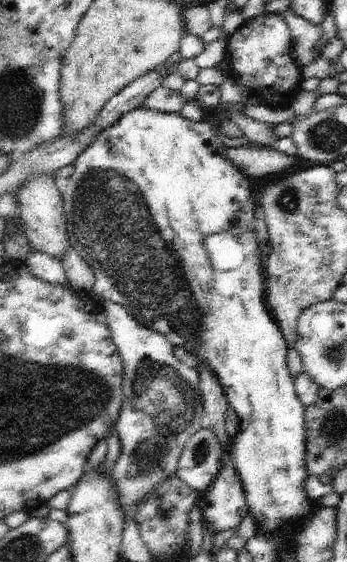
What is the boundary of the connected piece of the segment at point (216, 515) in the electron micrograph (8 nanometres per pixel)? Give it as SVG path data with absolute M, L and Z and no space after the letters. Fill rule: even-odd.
M229 457L221 476L207 496L208 506L203 510L203 526L214 534L238 528L248 520L250 506L246 486L234 459Z

